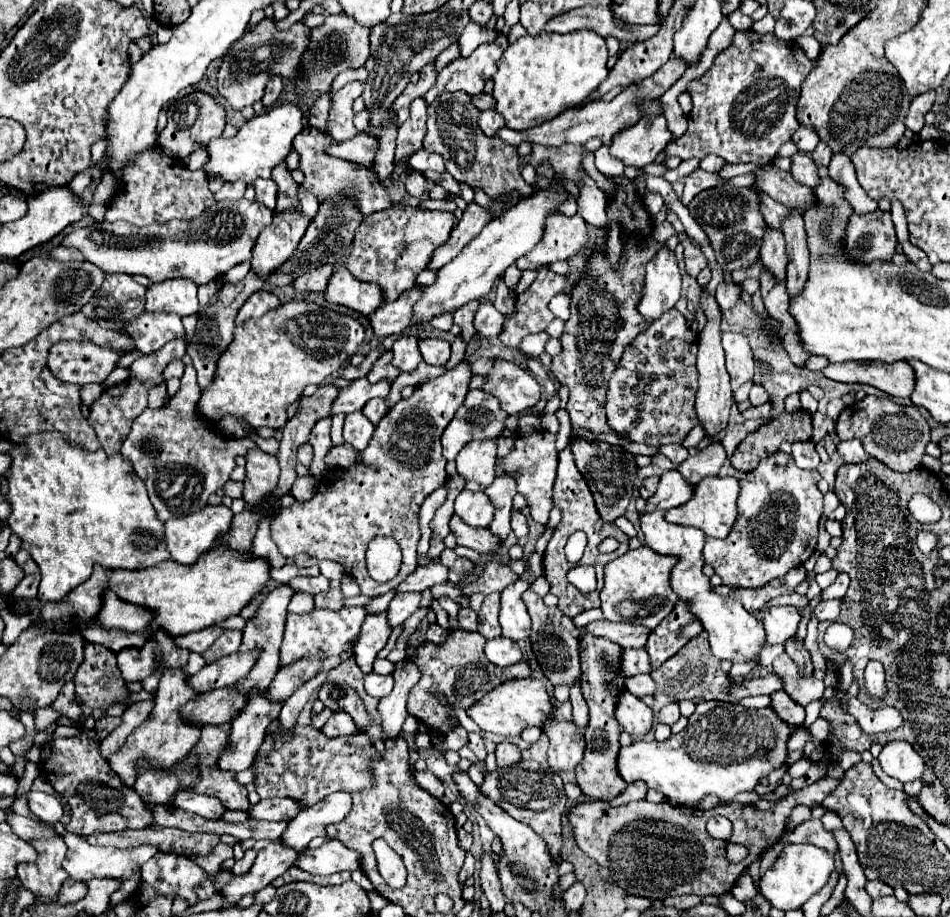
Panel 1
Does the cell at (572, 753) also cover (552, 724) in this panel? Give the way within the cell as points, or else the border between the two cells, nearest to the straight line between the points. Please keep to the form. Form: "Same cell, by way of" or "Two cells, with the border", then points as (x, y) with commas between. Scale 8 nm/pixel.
Same cell, by way of (562, 742)

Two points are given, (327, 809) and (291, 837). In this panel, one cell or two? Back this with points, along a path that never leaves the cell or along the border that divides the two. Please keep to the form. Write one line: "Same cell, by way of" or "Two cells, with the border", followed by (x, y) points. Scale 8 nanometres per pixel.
Same cell, by way of (292, 836)

